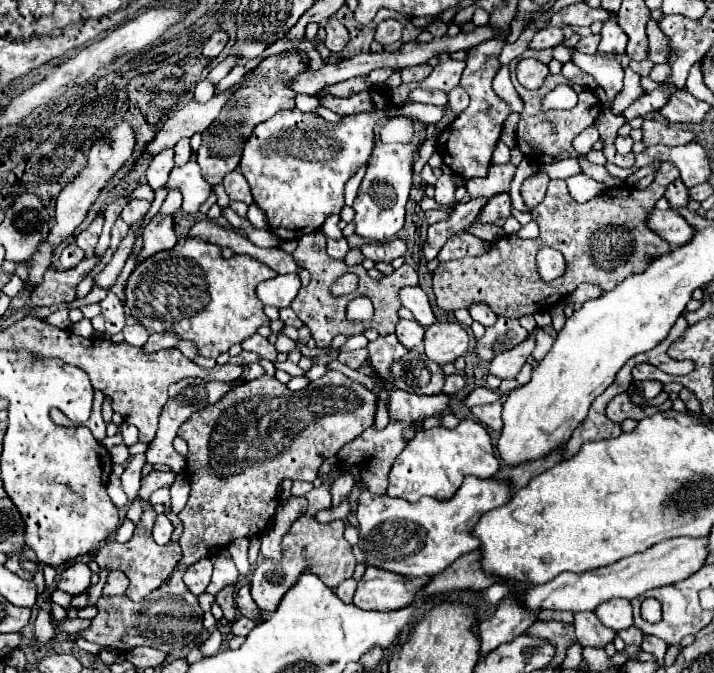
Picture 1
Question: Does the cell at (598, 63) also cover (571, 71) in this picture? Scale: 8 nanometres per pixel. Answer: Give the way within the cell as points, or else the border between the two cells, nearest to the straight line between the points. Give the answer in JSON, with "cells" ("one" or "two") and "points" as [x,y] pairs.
{"cells":"two","points":[[573,62],[580,70],[593,76],[601,87]]}

